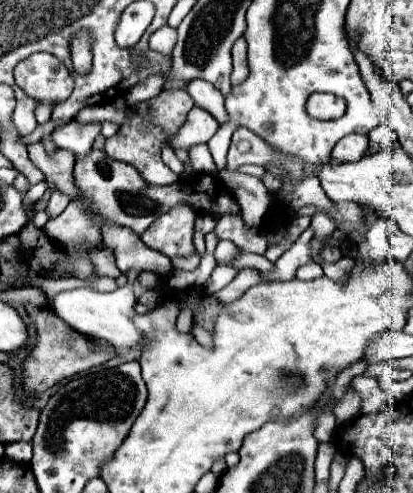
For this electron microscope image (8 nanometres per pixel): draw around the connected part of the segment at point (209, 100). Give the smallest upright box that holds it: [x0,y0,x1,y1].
[185,80,229,124]

